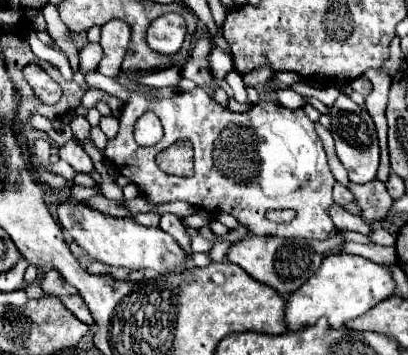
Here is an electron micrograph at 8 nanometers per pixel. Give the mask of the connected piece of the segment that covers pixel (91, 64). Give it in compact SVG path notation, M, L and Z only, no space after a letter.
M86 44L80 50L80 72L86 74L86 72L96 70L100 58L102 58L102 46L100 44Z

